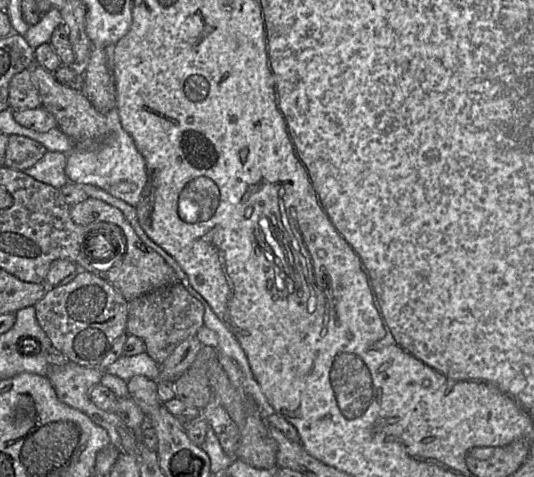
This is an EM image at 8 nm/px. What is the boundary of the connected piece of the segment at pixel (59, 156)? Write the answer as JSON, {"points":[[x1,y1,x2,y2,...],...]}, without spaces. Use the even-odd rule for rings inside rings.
{"points":[[47,150,35,165,24,170,24,172,37,181,60,189,68,182,65,174,66,155,62,152]]}

